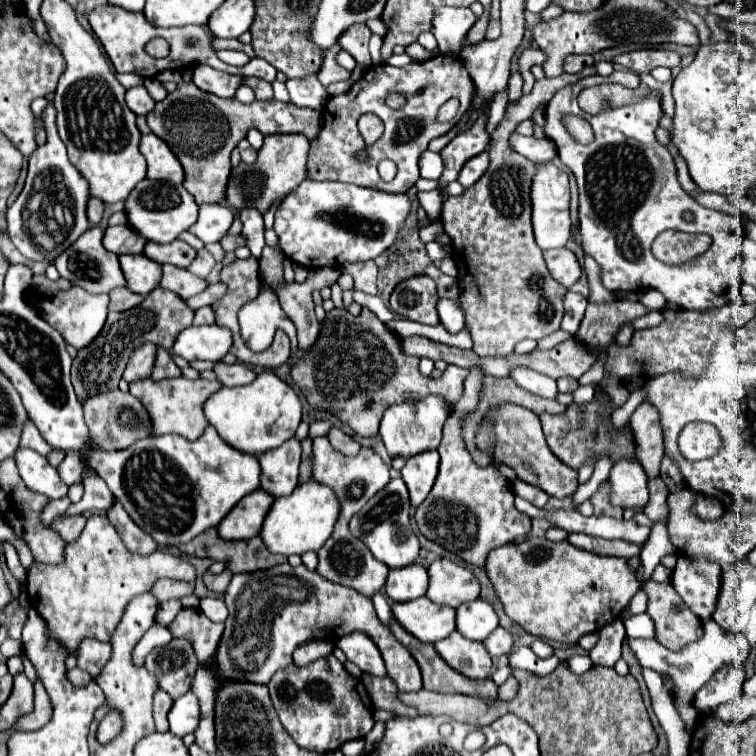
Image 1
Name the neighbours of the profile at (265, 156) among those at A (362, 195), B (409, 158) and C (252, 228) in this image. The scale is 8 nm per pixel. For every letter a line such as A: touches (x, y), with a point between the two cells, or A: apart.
A: touches (293, 190)
B: touches (307, 158)
C: touches (252, 207)

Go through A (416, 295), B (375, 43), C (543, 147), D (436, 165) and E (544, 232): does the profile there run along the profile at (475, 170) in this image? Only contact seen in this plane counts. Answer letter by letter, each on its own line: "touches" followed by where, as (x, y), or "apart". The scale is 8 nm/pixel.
A: apart
B: apart
C: apart
D: apart
E: apart

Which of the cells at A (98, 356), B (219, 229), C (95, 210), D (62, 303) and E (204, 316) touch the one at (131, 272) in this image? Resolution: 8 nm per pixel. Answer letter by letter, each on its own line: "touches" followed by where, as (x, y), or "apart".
A: touches (152, 291)
B: apart
C: apart
D: apart
E: apart

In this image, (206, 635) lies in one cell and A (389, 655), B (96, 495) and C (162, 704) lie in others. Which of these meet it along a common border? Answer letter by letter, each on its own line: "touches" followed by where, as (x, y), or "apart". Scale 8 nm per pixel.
A: touches (216, 646)
B: apart
C: apart

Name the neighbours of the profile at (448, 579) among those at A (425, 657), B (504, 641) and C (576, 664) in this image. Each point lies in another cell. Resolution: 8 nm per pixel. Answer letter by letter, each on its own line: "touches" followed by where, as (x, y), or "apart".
A: apart
B: apart
C: apart

